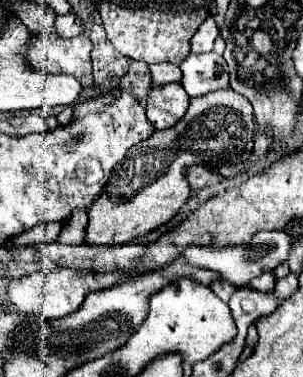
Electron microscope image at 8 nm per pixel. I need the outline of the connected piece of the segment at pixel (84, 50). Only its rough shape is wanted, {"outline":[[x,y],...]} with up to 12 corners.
{"outline":[[85,33],[29,37],[25,59],[41,73],[69,73],[91,87]]}

